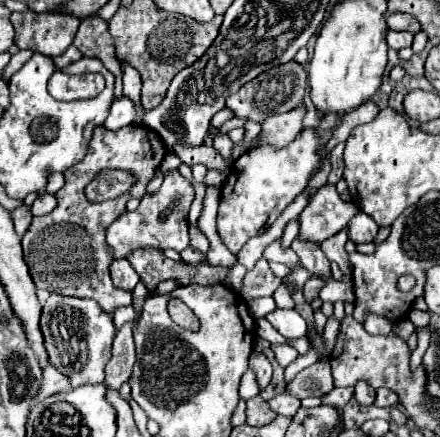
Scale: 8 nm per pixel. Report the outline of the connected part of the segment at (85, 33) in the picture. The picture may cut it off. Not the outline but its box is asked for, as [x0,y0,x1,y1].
[74,16,122,96]

